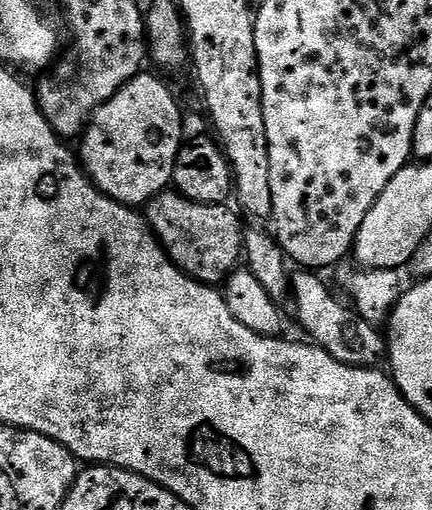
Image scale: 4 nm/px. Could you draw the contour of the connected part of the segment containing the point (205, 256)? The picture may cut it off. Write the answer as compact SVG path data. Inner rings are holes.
M166 190L146 205L145 219L176 268L200 284L219 286L236 271L235 263L238 260L240 263L243 252L245 228L239 225L240 217L235 217L229 209L227 204L198 204L174 190Z

